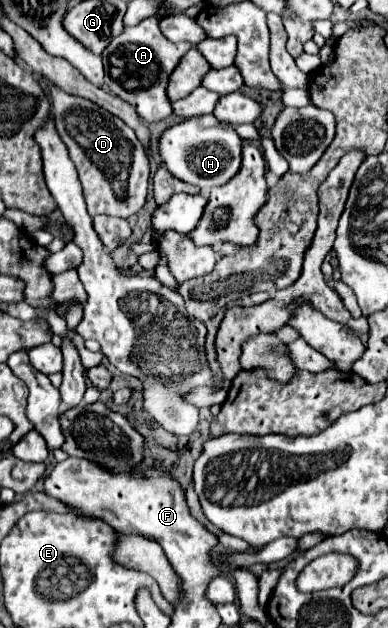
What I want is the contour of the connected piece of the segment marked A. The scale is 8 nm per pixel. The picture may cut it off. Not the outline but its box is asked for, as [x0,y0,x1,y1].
[102,18,190,122]

